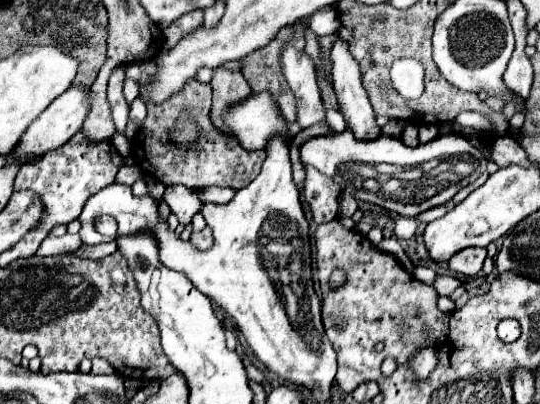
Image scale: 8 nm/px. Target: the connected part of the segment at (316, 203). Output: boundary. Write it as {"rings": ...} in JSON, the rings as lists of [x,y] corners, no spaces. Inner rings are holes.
{"rings":[[[307,167],[307,179],[303,183],[303,197],[311,207],[315,223],[327,223],[337,217],[341,187],[329,179],[327,175],[319,173],[313,167]]]}

